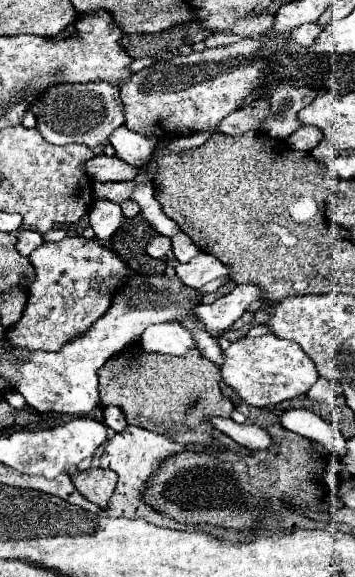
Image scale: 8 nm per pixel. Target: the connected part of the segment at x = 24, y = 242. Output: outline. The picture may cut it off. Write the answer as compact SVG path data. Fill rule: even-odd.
M18 230L16 232L16 250L22 254L22 256L30 256L30 252L34 248L38 248L44 240L42 240L42 234L34 232L34 230Z

